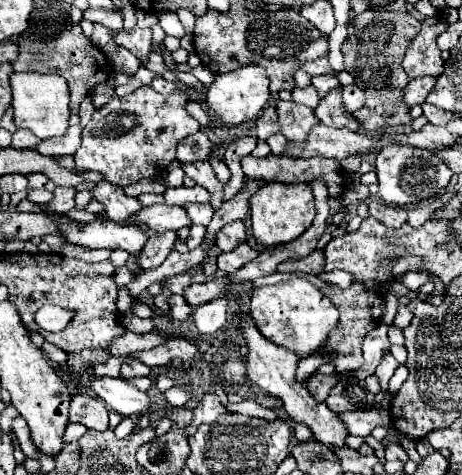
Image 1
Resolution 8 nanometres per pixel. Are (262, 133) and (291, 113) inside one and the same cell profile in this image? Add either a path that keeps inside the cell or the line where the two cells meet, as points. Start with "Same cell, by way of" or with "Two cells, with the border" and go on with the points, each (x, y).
Two cells, with the border (274, 103), (277, 109), (280, 131)

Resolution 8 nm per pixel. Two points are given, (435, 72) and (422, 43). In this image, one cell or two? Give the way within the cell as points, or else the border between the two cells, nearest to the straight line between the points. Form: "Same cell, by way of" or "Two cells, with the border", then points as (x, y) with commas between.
Same cell, by way of (415, 59)

